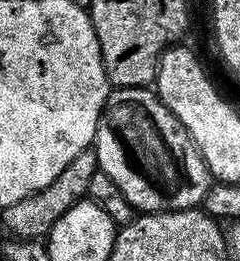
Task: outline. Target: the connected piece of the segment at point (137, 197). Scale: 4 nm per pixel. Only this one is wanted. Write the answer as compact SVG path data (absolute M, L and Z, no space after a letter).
M114 88L107 95L106 104L98 119L98 129L94 135L92 151L97 156L97 167L116 186L120 186L120 194L128 198L128 202L139 213L143 212L175 212L185 208L197 208L201 205L212 183L212 177L204 158L192 142L188 130L164 106L157 91L145 88Z

